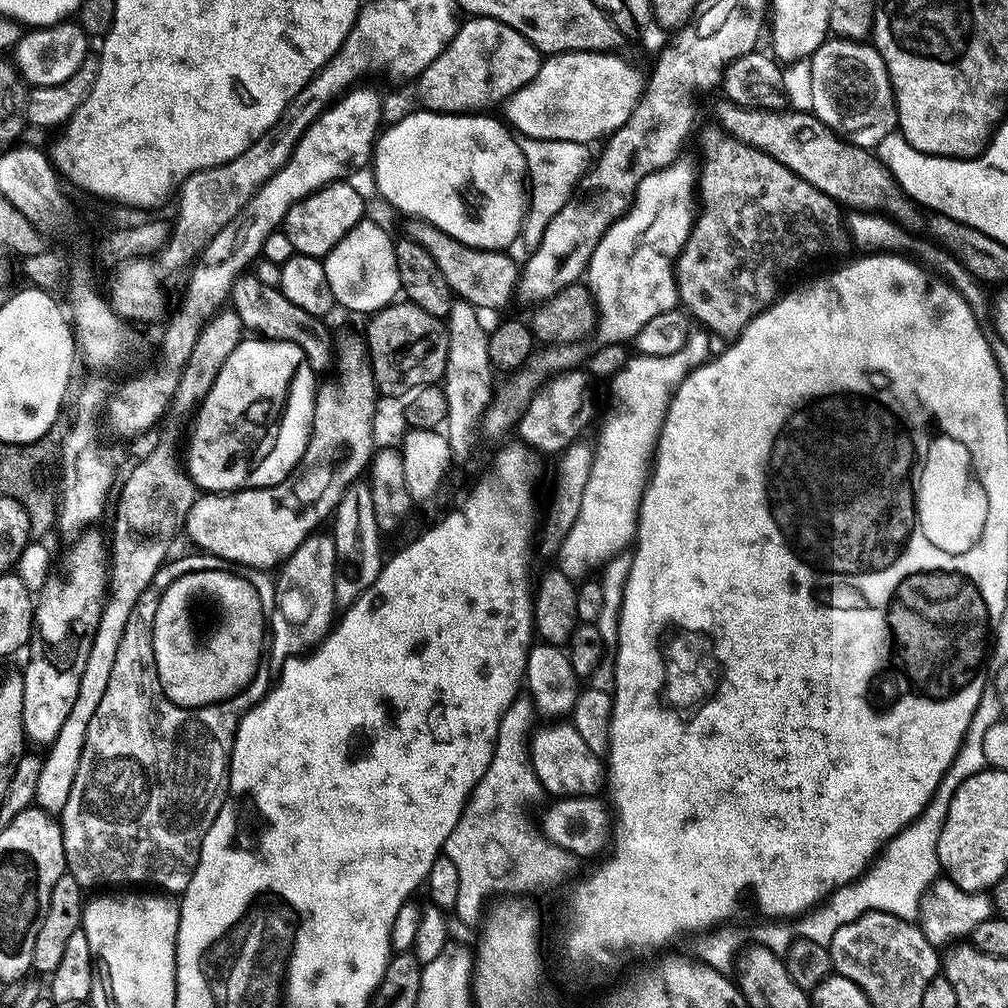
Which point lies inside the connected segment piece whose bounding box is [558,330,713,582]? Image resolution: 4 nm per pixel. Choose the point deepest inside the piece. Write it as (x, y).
(624, 453)

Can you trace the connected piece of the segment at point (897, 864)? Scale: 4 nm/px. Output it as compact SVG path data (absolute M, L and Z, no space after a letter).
M984 695L978 702L973 717L969 720L969 726L961 738L960 748L954 754L953 761L944 772L942 780L938 782L938 786L928 800L928 805L922 810L922 814L918 814L916 820L911 820L900 831L900 835L896 839L888 841L886 850L881 851L878 859L860 879L860 892L856 892L856 896L860 896L860 900L868 900L868 904L872 904L872 900L876 900L876 904L884 904L884 900L888 900L888 904L892 904L892 896L896 896L896 892L888 892L888 884L892 884L892 888L896 888L896 884L900 884L900 896L904 896L904 900L908 900L908 896L912 896L912 892L916 892L916 888L920 888L920 880L928 880L928 876L935 880L941 875L942 869L938 862L936 843L938 834L942 834L948 807L958 786L962 786L962 782L966 778L985 771L982 741L986 738L986 730L990 730L990 726L994 726L1001 719L1000 704L996 701L995 695Z

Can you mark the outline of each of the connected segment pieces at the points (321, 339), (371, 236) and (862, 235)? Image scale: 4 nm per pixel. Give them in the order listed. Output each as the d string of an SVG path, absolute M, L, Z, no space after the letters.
M245 274L238 277L232 286L230 297L230 308L242 318L245 329L254 331L265 340L285 340L294 342L302 346L304 358L309 366L314 370L329 367L330 364L330 340L320 333L317 317L306 314L306 310L301 310L299 306L294 306L294 302L287 300L280 293L279 288L265 286L263 282L258 282L255 274Z
M371 218L359 220L354 230L340 239L338 246L323 257L326 282L330 282L333 301L352 312L375 314L401 295L396 265L396 240Z
M853 211L847 217L846 223L853 245L860 243L872 244L871 251L876 254L910 254L912 260L919 262L939 276L940 279L956 290L962 298L966 298L968 304L979 306L983 302L984 292L980 289L983 287L978 283L976 277L971 272L966 271L948 251L940 247L939 243L932 241L931 244L928 240L920 240L924 238L913 238L906 229L878 212Z

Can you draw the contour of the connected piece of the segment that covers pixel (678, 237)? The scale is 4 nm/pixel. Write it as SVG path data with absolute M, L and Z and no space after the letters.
M684 158L638 182L632 205L602 234L588 263L586 283L596 301L597 345L627 345L635 341L638 330L650 318L677 307L674 265L692 229L693 219L694 168Z

